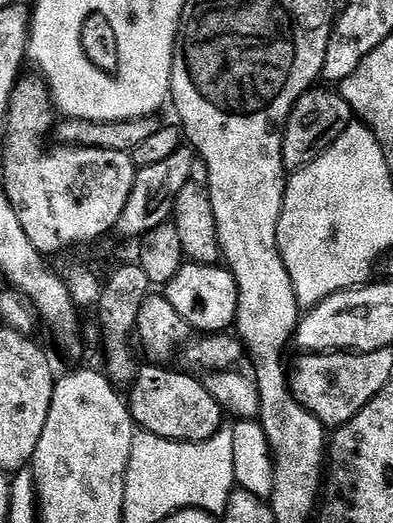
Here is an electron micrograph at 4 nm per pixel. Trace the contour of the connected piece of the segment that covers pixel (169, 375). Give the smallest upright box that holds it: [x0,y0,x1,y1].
[128,366,224,443]

